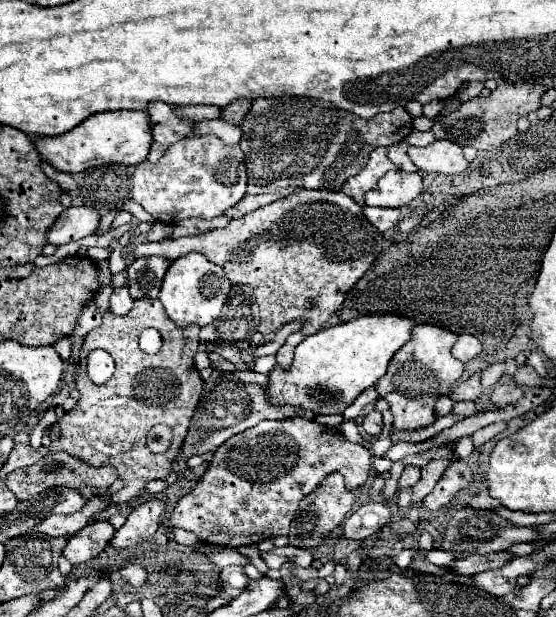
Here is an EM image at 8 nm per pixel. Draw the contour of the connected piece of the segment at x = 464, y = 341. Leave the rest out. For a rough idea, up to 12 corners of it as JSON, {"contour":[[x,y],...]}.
{"contour":[[460,335],[452,355],[462,363],[482,351],[476,335]]}

